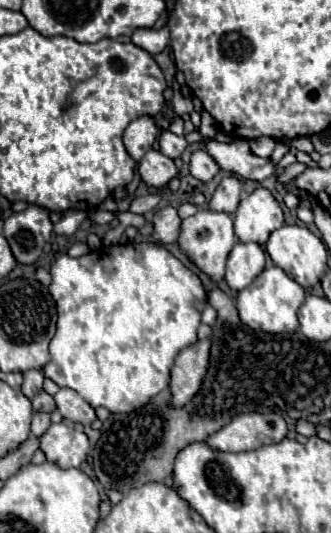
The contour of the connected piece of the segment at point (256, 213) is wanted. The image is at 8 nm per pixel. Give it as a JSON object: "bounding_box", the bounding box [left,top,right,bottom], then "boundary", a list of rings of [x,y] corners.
{"bounding_box":[233,188,283,246],"boundary":[[[255,188],[239,200],[233,216],[235,234],[241,242],[257,242],[265,246],[269,234],[283,226],[283,210],[267,188]]]}

